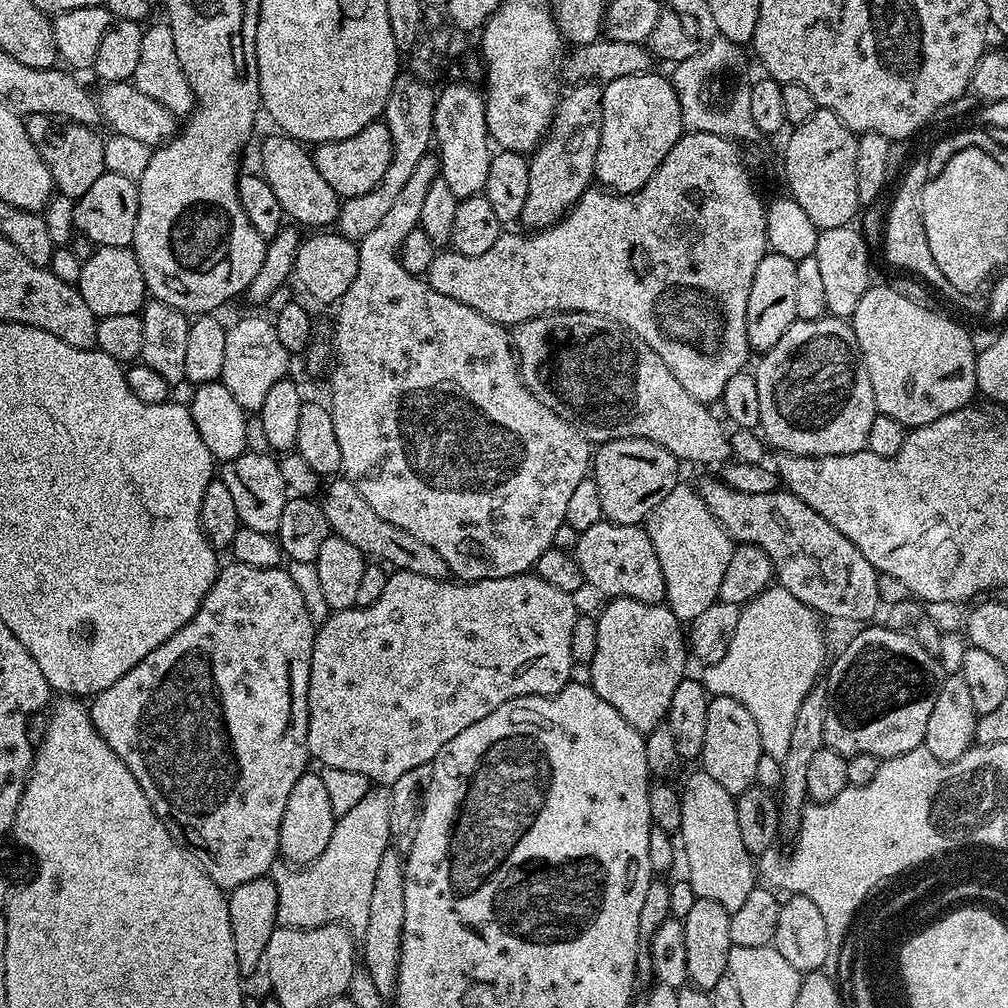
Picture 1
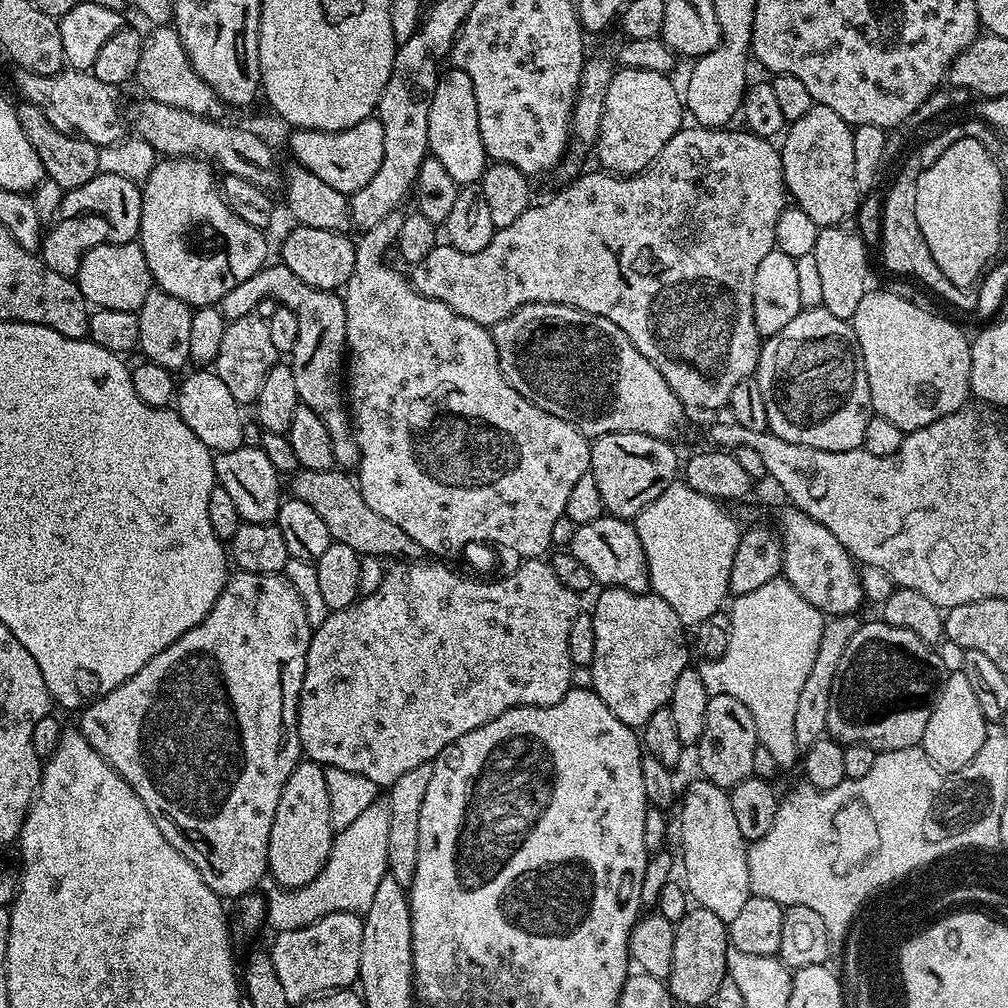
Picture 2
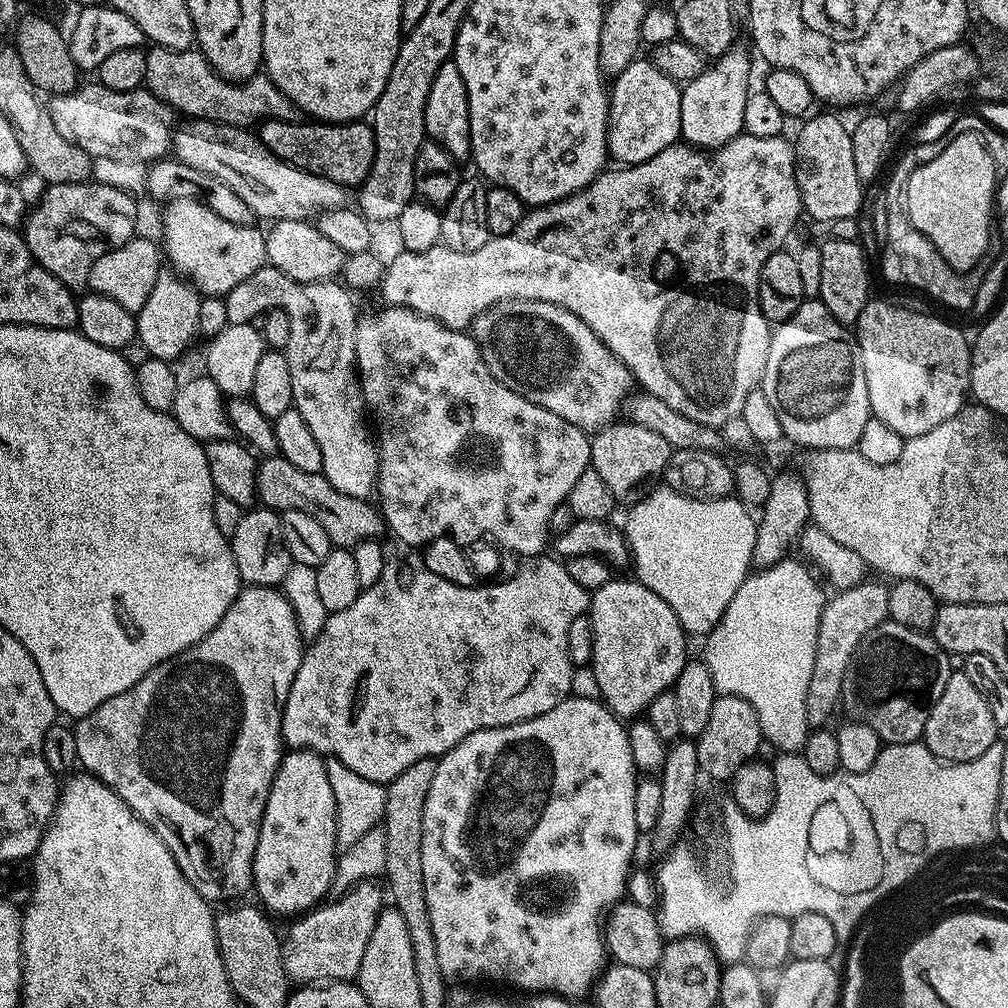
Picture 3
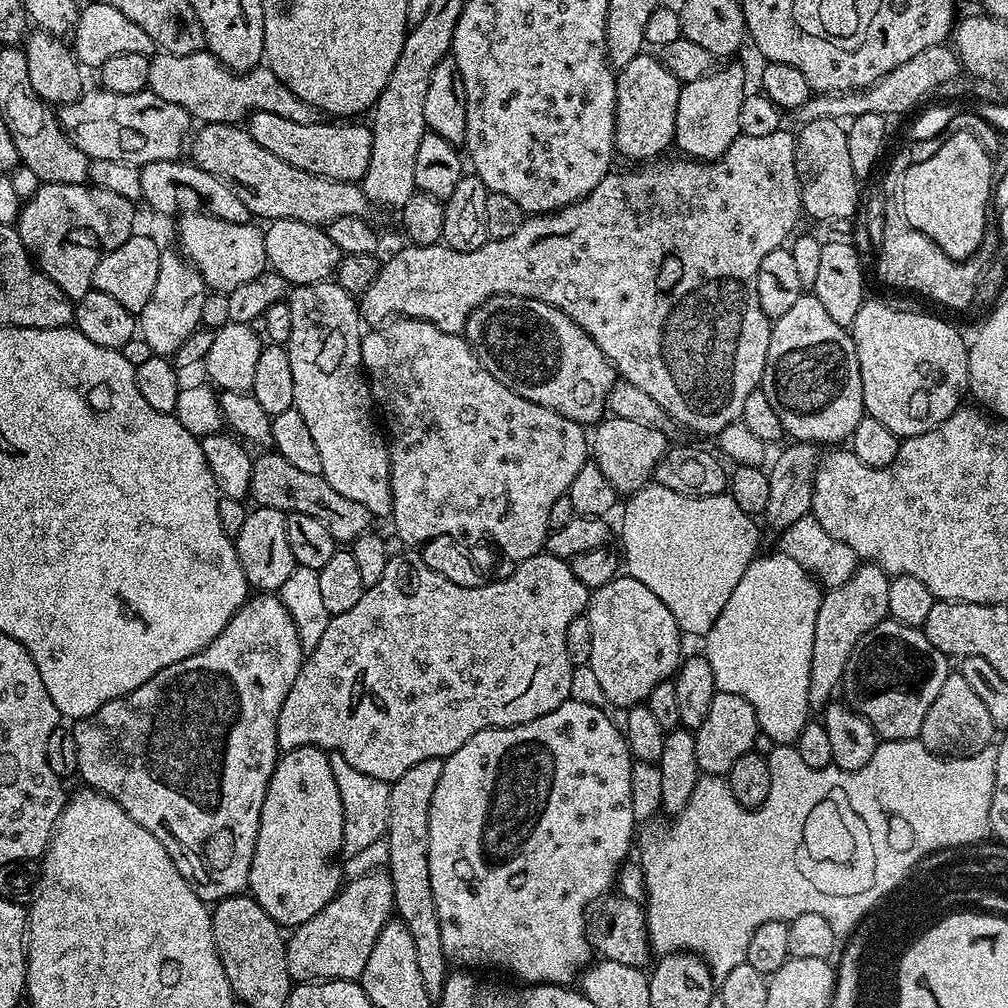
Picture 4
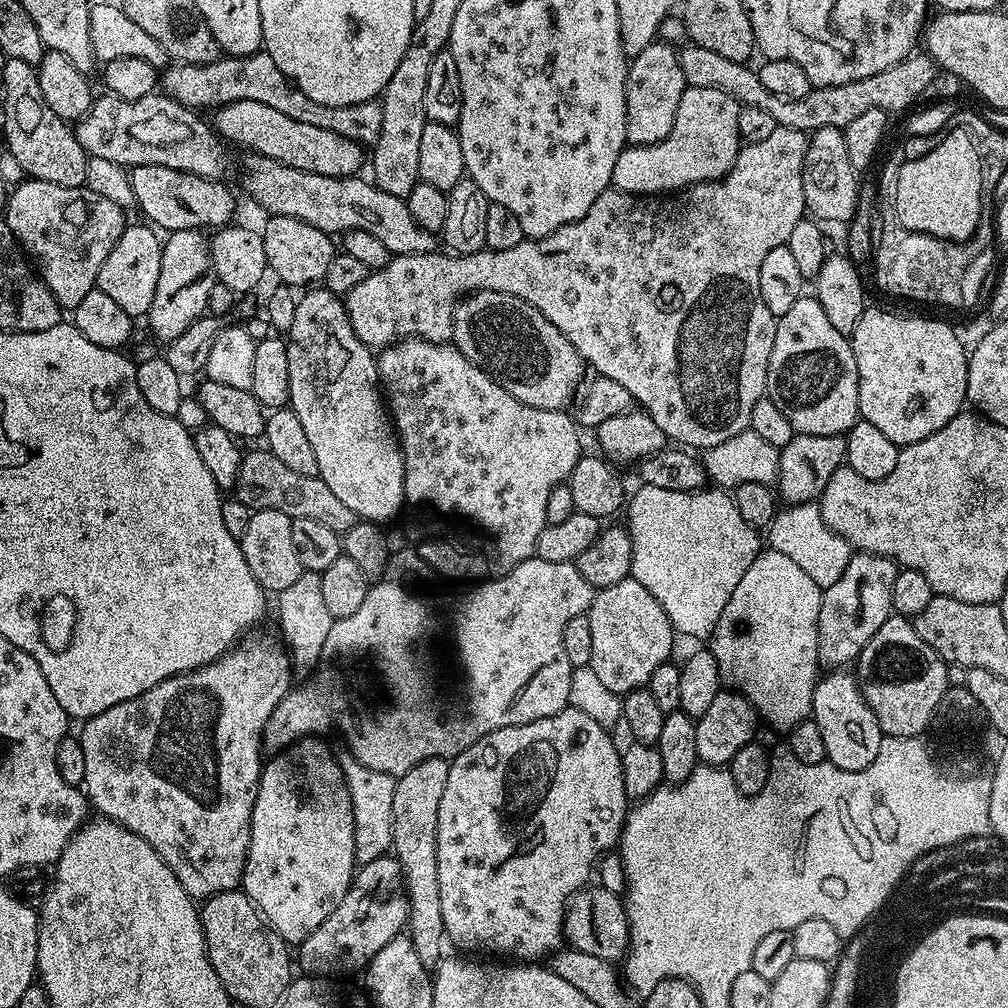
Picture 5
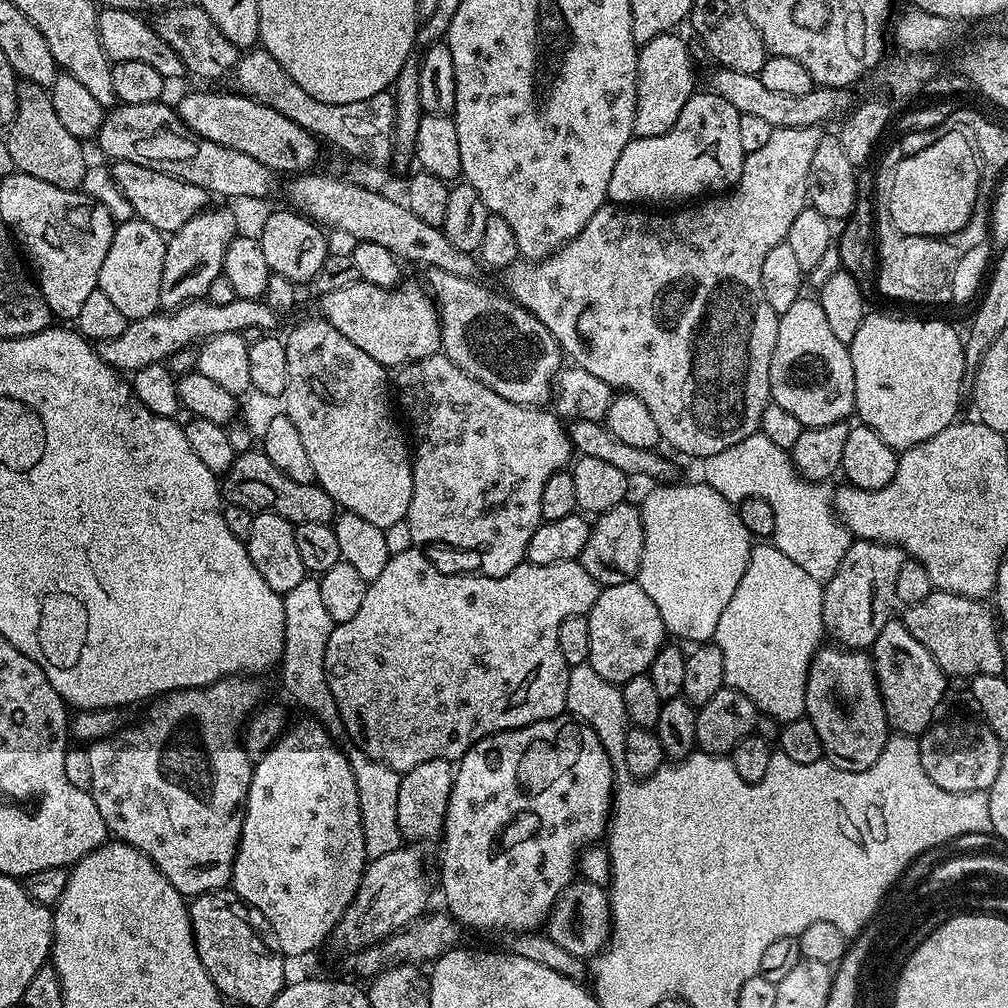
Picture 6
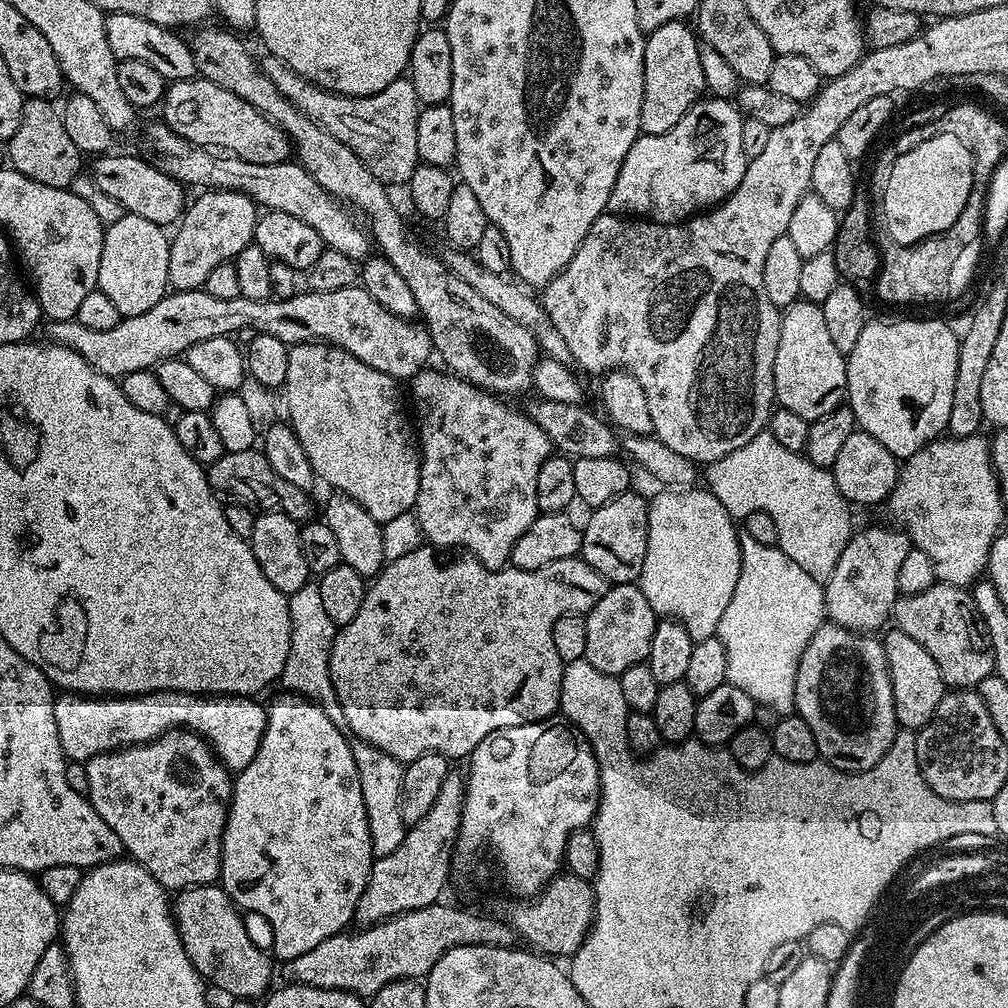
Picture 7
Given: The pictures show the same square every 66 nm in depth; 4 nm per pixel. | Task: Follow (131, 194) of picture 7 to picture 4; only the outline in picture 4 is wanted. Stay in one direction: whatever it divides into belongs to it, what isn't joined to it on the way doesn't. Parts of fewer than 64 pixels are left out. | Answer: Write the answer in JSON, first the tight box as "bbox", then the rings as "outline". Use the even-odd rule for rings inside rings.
{"bbox":[140,159,249,224],"outline":[[[183,159],[150,162],[140,168],[140,177],[142,178],[142,194],[144,195],[143,203],[149,204],[154,211],[161,212],[164,216],[174,215],[173,217],[175,217],[181,211],[180,192],[188,191],[193,192],[205,204],[201,205],[211,215],[235,224],[249,223],[248,207],[246,202],[242,202],[242,198],[238,198],[236,189],[224,180],[219,180],[214,174],[202,170],[194,163],[185,162]]]}

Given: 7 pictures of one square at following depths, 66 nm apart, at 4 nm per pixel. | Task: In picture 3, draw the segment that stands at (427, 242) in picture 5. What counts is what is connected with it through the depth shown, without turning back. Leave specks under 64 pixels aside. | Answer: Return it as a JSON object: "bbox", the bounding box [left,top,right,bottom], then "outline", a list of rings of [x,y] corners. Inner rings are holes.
{"bbox":[170,119,345,220],"outline":[[[193,119],[184,122],[170,136],[170,152],[180,163],[226,182],[242,195],[257,217],[278,220],[299,220],[307,217],[311,208],[327,210],[345,203],[345,189],[313,172],[304,172],[278,158],[260,140],[255,131],[235,128],[229,124],[215,124],[212,120]]]}

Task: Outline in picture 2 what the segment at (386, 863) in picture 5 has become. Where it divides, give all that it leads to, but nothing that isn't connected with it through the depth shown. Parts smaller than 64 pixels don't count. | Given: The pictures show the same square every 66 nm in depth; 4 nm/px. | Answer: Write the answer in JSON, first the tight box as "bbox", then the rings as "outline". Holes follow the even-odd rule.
{"bbox":[270,912,363,1006],"outline":[[[335,912],[318,918],[310,926],[276,932],[270,955],[274,974],[278,974],[278,983],[286,994],[286,1002],[303,1006],[314,996],[351,989],[360,978],[363,925],[363,919],[357,913]]]}

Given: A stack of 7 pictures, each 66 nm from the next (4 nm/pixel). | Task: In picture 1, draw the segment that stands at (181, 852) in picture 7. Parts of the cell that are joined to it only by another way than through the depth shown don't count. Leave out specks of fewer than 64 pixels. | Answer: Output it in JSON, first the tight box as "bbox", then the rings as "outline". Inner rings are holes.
{"bbox":[91,562,317,890],"outline":[[[228,562],[225,568],[223,565],[217,571],[216,580],[210,586],[206,598],[202,598],[202,606],[198,606],[194,618],[190,618],[190,622],[186,622],[178,634],[166,638],[158,650],[150,650],[150,654],[146,654],[146,658],[142,658],[134,670],[122,674],[114,686],[91,697],[92,724],[116,751],[118,758],[126,762],[130,774],[134,774],[138,786],[142,786],[146,798],[150,798],[150,806],[161,820],[171,821],[177,829],[180,827],[186,835],[196,839],[187,841],[188,854],[219,888],[231,890],[242,886],[244,882],[254,882],[260,876],[268,876],[280,856],[282,813],[286,811],[286,802],[290,799],[290,790],[294,790],[294,782],[298,782],[298,778],[302,778],[310,768],[308,687],[316,630],[317,625],[310,618],[310,610],[306,610],[306,602],[302,602],[302,594],[298,586],[294,586],[294,578],[290,578],[283,567],[255,568]]]}

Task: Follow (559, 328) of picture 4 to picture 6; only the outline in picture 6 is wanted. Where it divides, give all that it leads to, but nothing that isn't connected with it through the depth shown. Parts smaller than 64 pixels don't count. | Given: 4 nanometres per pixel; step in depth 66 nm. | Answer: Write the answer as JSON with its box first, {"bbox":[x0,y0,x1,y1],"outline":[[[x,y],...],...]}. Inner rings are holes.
{"bbox":[426,268,562,405],"outline":[[[428,268],[426,274],[426,287],[440,312],[443,355],[510,402],[547,405],[547,400],[553,399],[556,375],[562,367],[560,343],[554,334],[521,304],[499,291],[491,292],[479,284],[479,279],[455,276],[441,268]]]}

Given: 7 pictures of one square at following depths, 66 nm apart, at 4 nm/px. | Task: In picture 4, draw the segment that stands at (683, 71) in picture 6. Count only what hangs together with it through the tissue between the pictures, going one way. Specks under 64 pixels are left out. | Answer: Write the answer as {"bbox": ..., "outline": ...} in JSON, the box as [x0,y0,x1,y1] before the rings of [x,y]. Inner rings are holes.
{"bbox":[616,54,682,162],"outline":[[[641,54],[626,62],[624,68],[619,69],[616,78],[616,152],[629,156],[636,162],[648,162],[659,152],[673,147],[676,139],[676,115],[678,114],[678,94],[682,87],[679,80],[662,66],[662,62],[655,55]]]}

